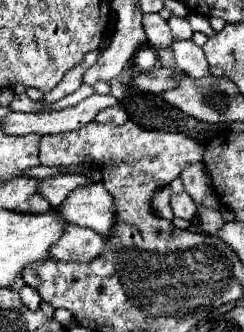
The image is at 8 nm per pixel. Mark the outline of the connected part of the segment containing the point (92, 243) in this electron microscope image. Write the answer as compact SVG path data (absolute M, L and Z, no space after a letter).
M67 224L67 232L63 234L63 240L51 248L51 254L55 260L73 260L73 262L89 262L103 254L105 238L99 236L93 230Z

